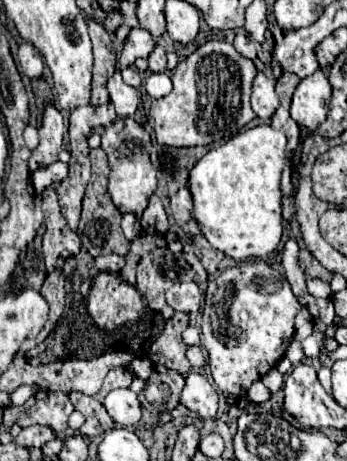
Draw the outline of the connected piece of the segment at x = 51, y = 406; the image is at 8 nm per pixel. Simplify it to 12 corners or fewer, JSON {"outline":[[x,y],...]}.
{"outline":[[66,393],[36,401],[17,424],[66,431],[74,411]]}

